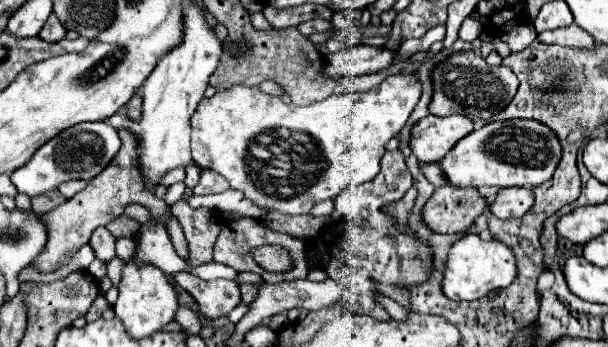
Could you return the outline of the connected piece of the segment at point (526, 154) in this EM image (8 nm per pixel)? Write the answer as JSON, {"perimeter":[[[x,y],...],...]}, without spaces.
{"perimeter":[[[505,120],[489,122],[479,130],[473,130],[463,140],[459,140],[443,160],[439,168],[443,170],[447,182],[457,188],[481,188],[481,186],[537,186],[553,176],[559,164],[561,148],[557,136],[539,124],[537,120]]]}

